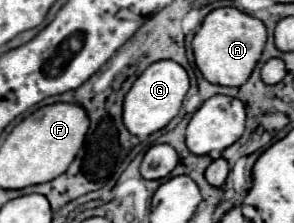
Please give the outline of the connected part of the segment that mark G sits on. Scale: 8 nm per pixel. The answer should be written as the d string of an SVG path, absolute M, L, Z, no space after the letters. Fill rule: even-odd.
M173 60L153 62L131 86L123 102L123 122L127 130L139 138L147 138L149 134L165 128L179 112L181 102L189 90L187 72Z

